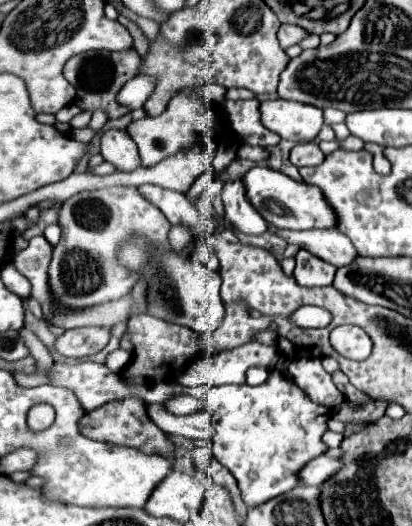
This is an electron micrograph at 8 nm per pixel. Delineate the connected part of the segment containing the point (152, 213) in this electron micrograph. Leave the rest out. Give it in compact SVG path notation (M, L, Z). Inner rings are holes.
M112 186L100 190L78 192L64 200L58 208L62 238L54 248L48 268L48 284L52 302L64 310L90 308L106 300L118 300L130 294L138 276L122 268L116 260L118 244L132 234L142 234L158 244L168 244L170 222L166 216L134 186Z

